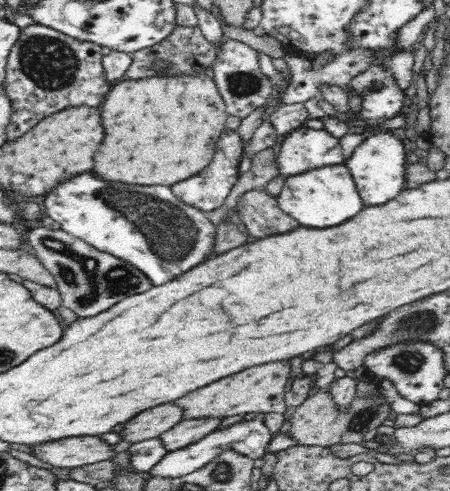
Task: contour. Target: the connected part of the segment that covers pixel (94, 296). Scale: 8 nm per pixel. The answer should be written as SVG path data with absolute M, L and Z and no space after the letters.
M42 226L26 230L25 233L35 250L35 256L55 279L62 306L72 310L79 318L96 316L128 296L143 294L153 288L142 271L118 257L96 250L68 231Z

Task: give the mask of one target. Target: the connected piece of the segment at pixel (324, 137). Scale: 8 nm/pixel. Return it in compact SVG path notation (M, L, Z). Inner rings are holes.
M300 127L286 132L277 145L279 176L296 177L309 170L325 166L344 165L347 161L342 155L339 138L326 129Z

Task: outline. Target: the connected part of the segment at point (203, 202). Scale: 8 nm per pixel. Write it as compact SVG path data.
M225 129L220 135L216 143L216 154L210 161L210 166L206 166L206 170L202 170L182 182L177 182L171 186L172 192L179 198L180 201L185 202L190 206L195 206L204 212L212 212L220 208L224 204L226 197L230 194L232 187L238 180L238 166L244 157L245 153L244 142L236 131Z

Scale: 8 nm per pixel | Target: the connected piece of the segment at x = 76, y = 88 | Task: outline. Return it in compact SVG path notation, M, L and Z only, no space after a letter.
M40 24L24 27L21 37L12 47L7 58L4 90L11 100L11 118L5 130L6 141L22 136L43 118L70 106L94 106L96 108L112 87L111 81L106 78L102 57L102 48L95 42L72 38L67 34L62 34L59 30Z

